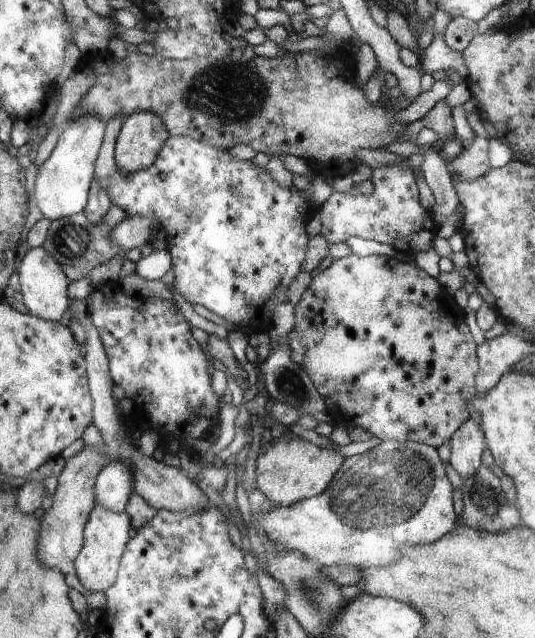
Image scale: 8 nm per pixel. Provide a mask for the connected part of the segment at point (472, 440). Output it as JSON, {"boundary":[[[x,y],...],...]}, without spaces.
{"boundary":[[[469,418],[452,436],[450,447],[449,464],[464,479],[472,475],[482,465],[481,454],[487,447],[481,425],[475,419]]]}

